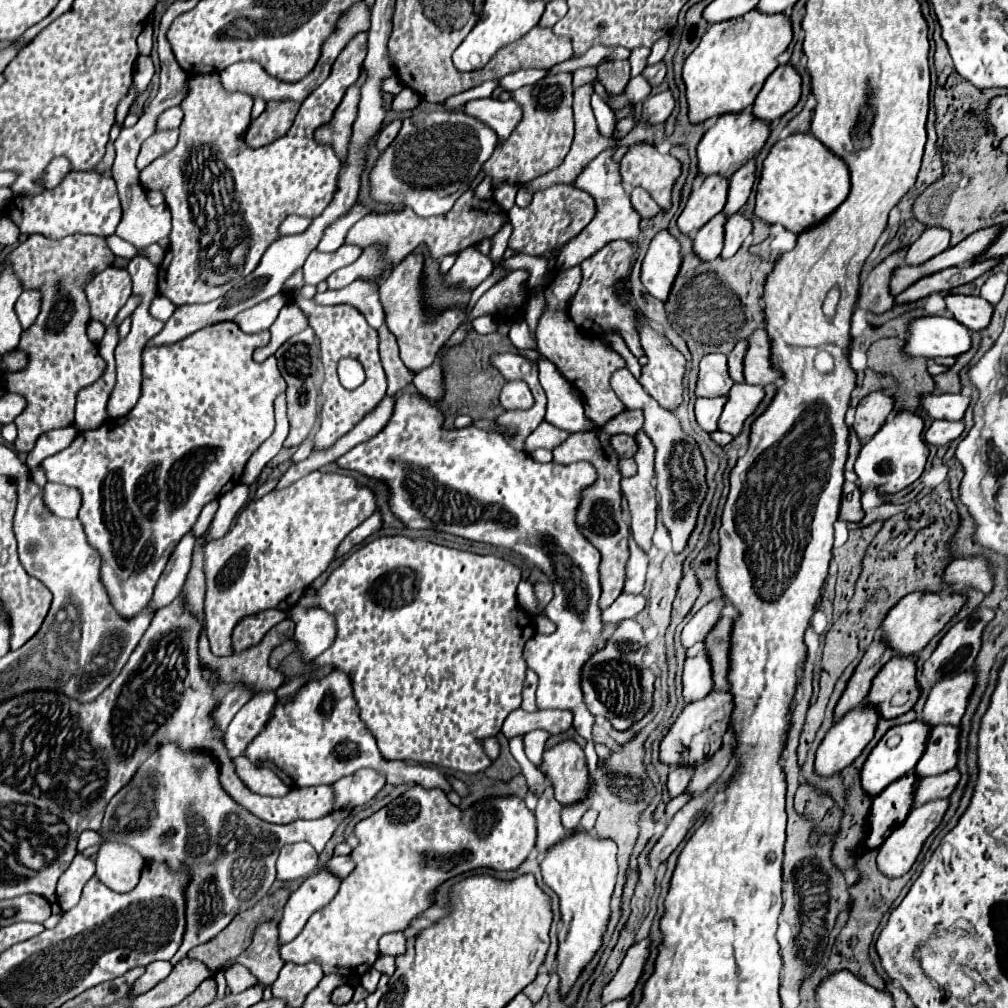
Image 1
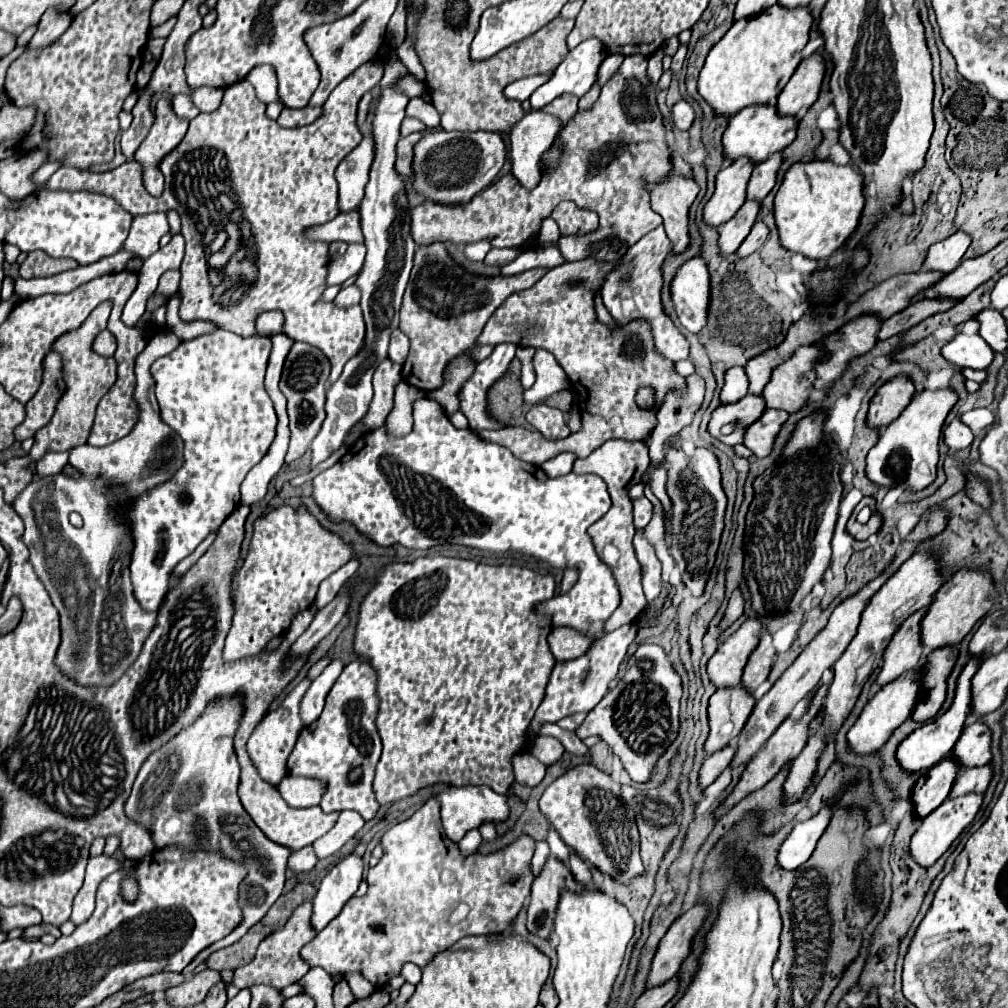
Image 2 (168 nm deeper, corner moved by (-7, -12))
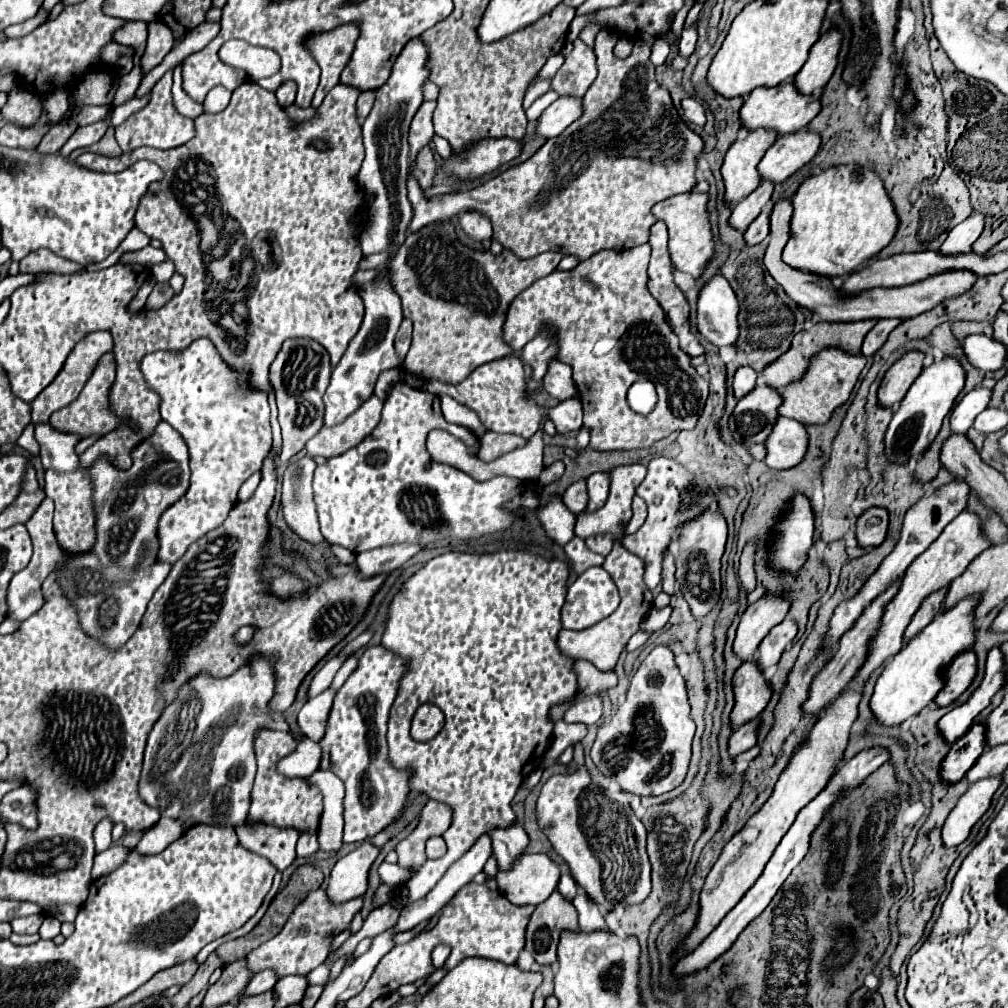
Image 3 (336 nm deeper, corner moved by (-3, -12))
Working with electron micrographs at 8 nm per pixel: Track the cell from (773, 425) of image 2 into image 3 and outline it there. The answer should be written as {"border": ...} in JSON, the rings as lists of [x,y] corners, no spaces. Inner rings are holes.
{"border":[[[777,416],[771,434],[765,440],[765,464],[775,470],[793,468],[799,464],[807,450],[807,432],[805,426],[797,420]]]}

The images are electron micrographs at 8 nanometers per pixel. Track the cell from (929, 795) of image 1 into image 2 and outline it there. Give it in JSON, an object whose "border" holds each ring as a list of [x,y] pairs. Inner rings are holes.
{"border":[[[991,764],[989,766],[979,766],[979,768],[961,768],[949,796],[955,798],[955,796],[969,794],[969,792],[985,792],[991,778],[993,778]]]}

